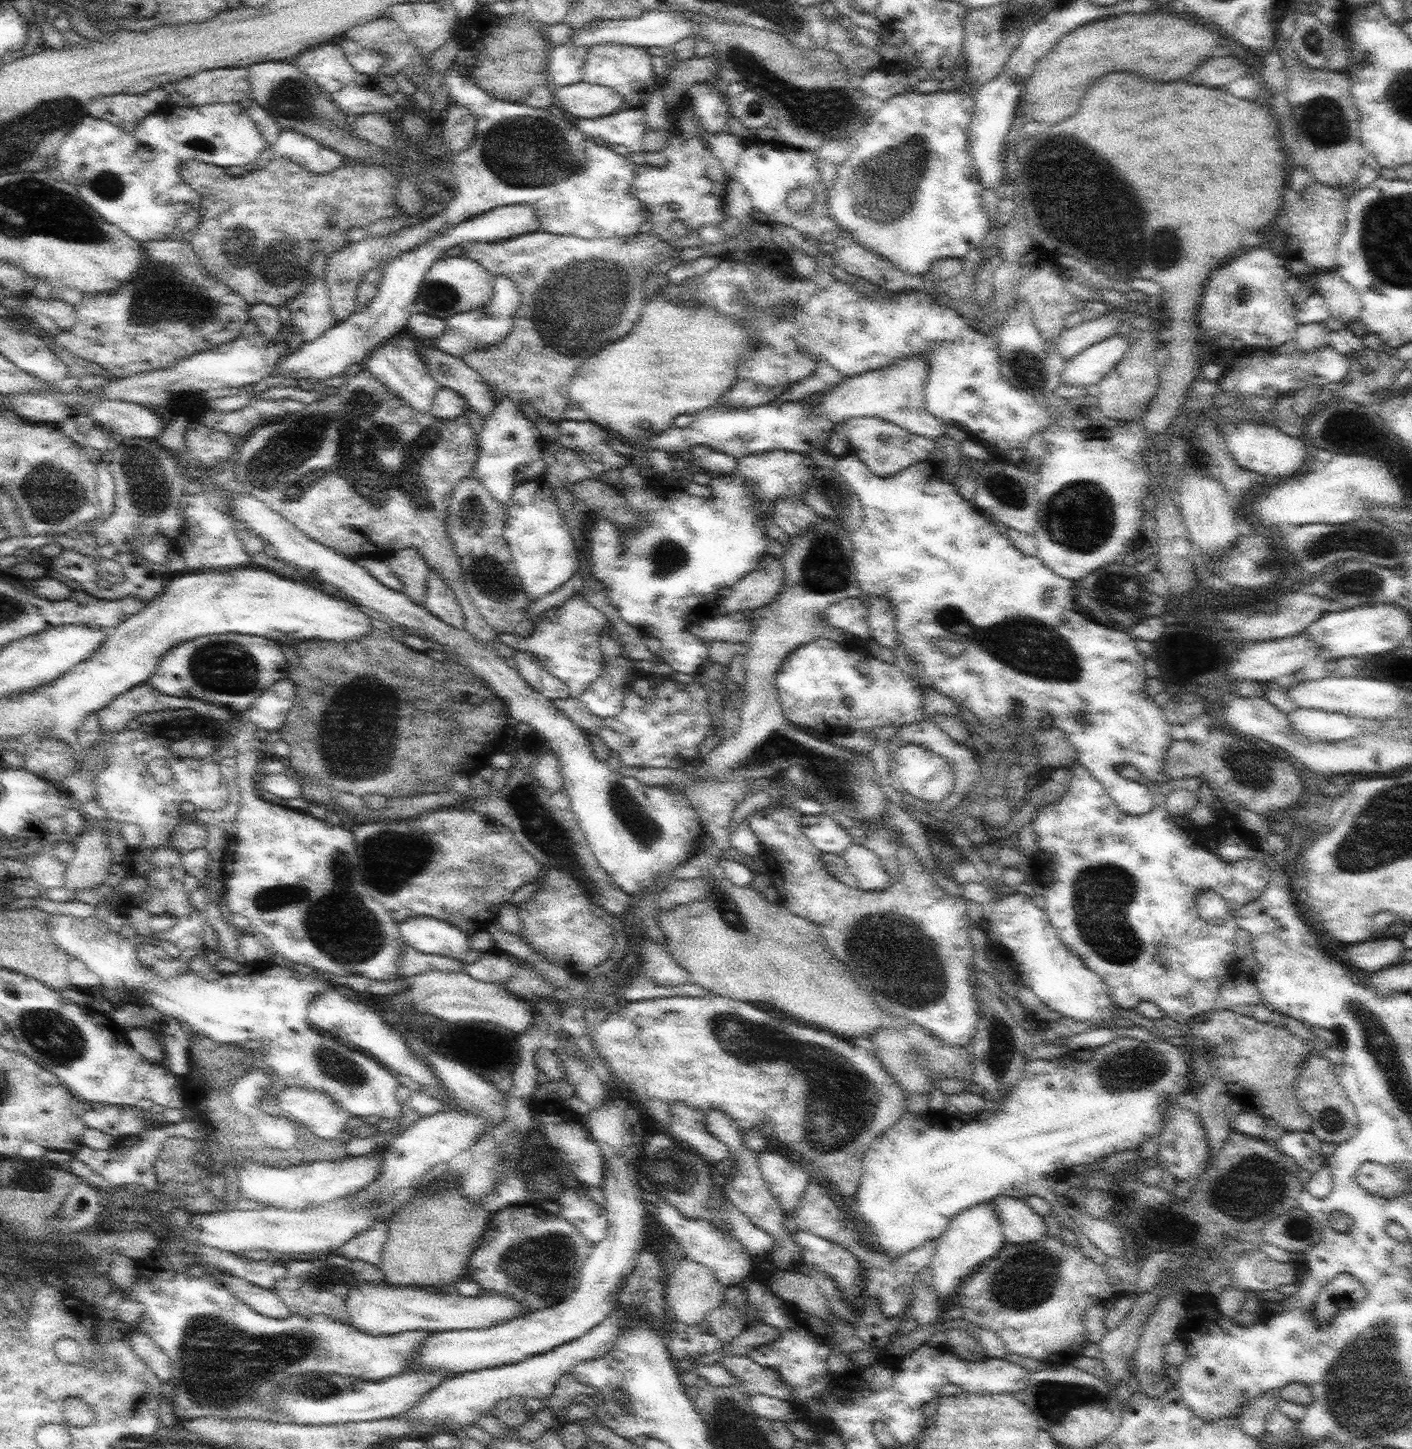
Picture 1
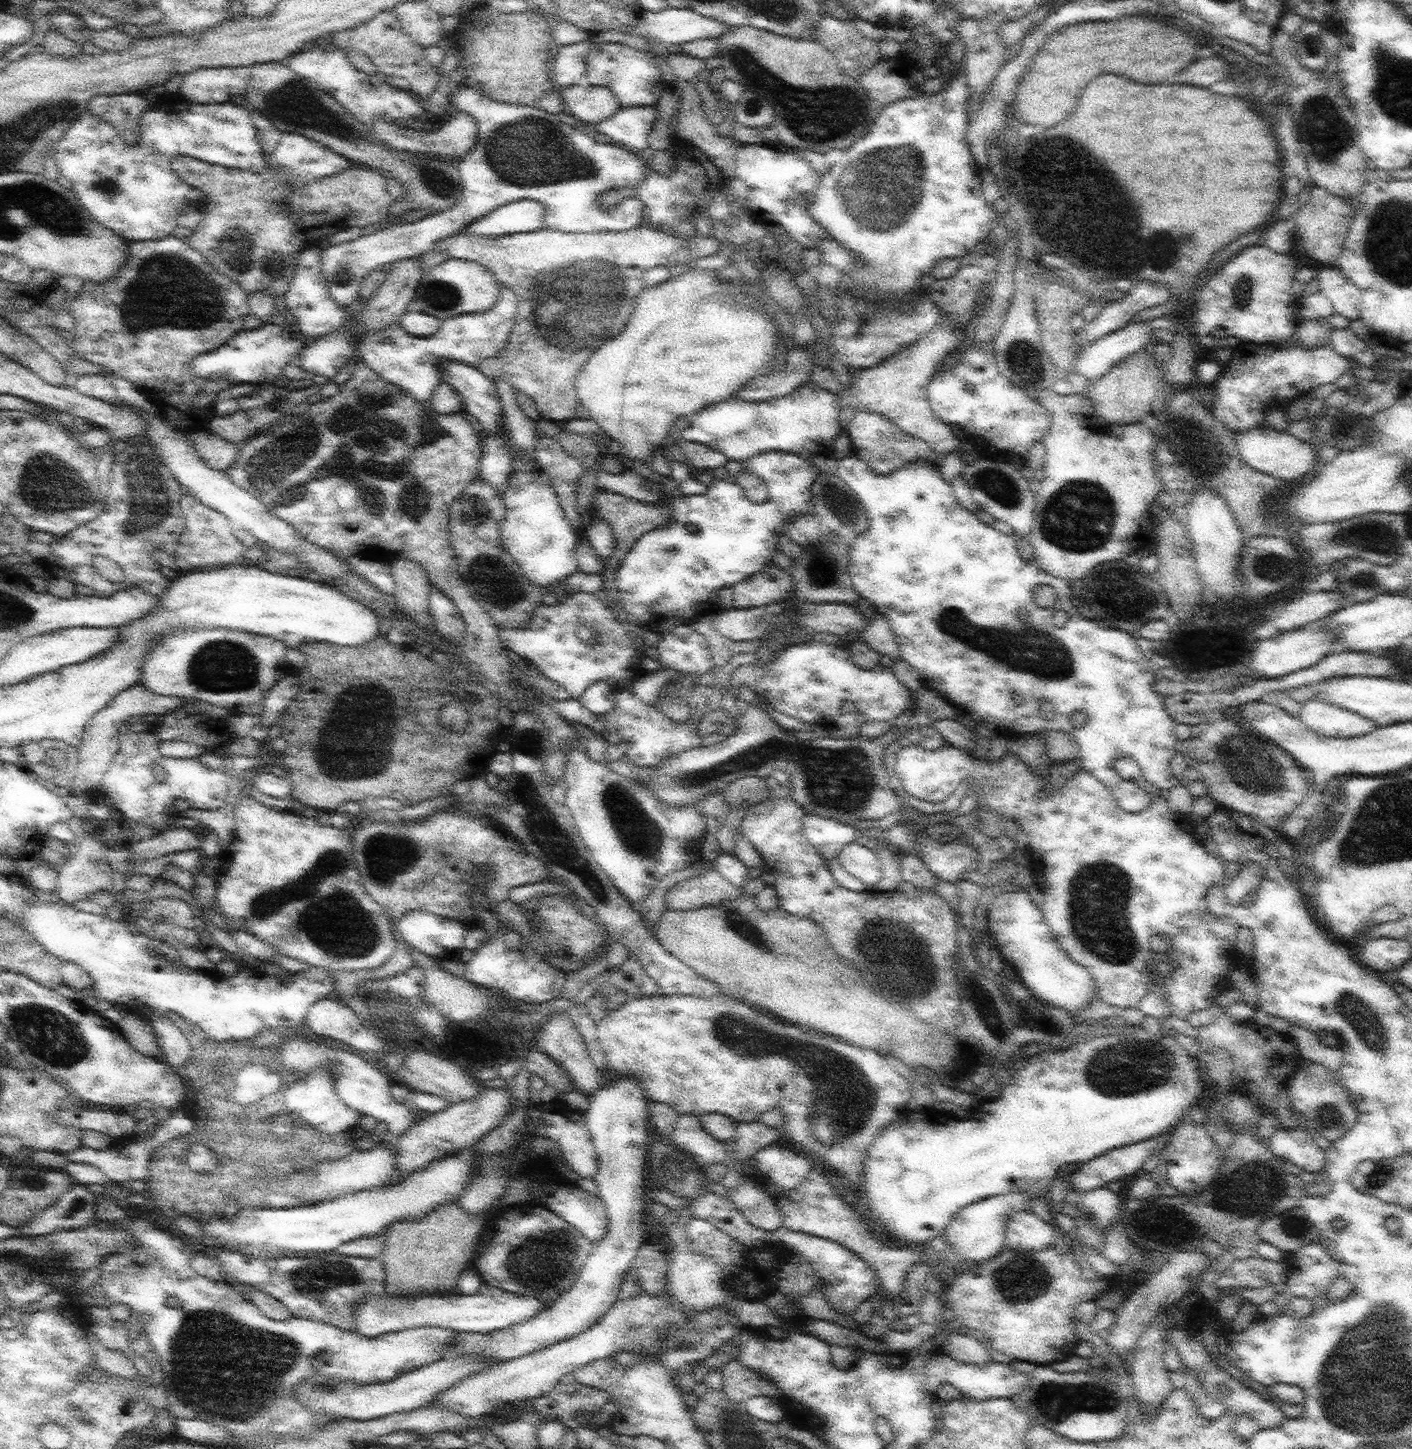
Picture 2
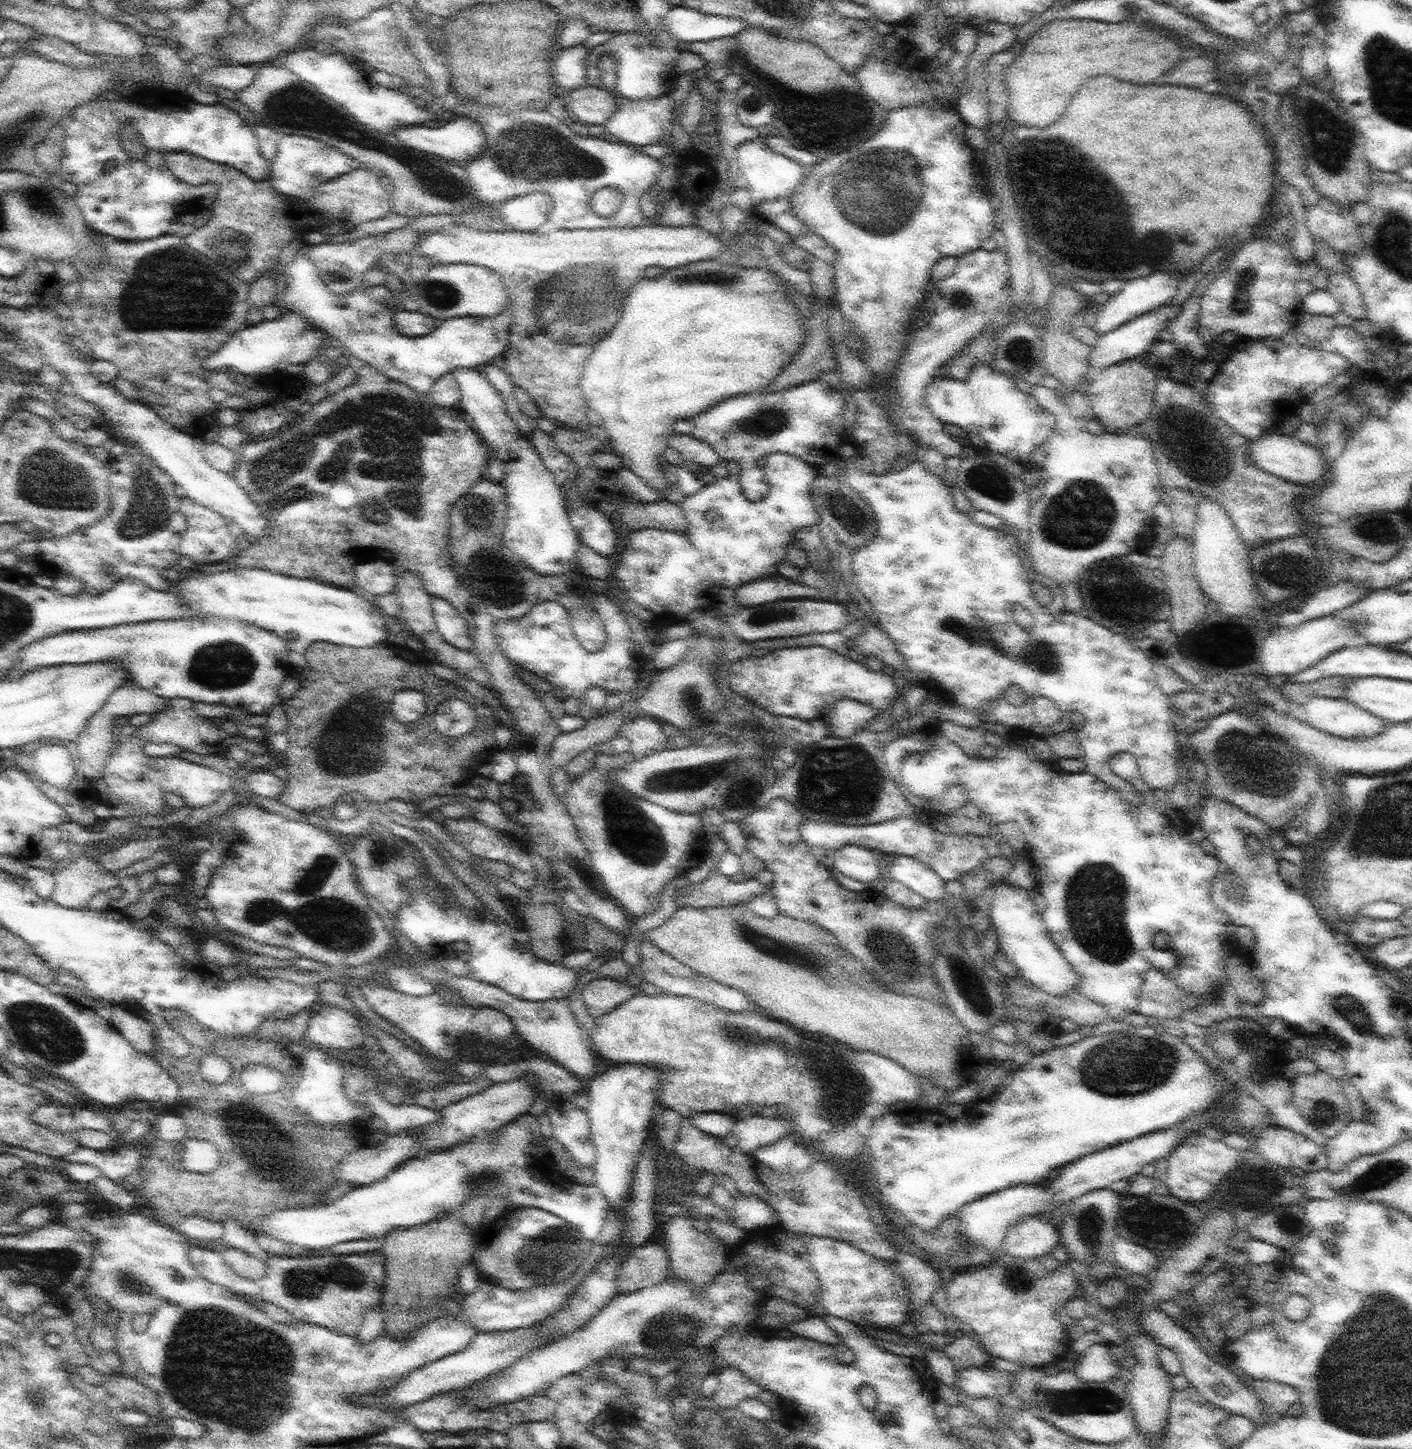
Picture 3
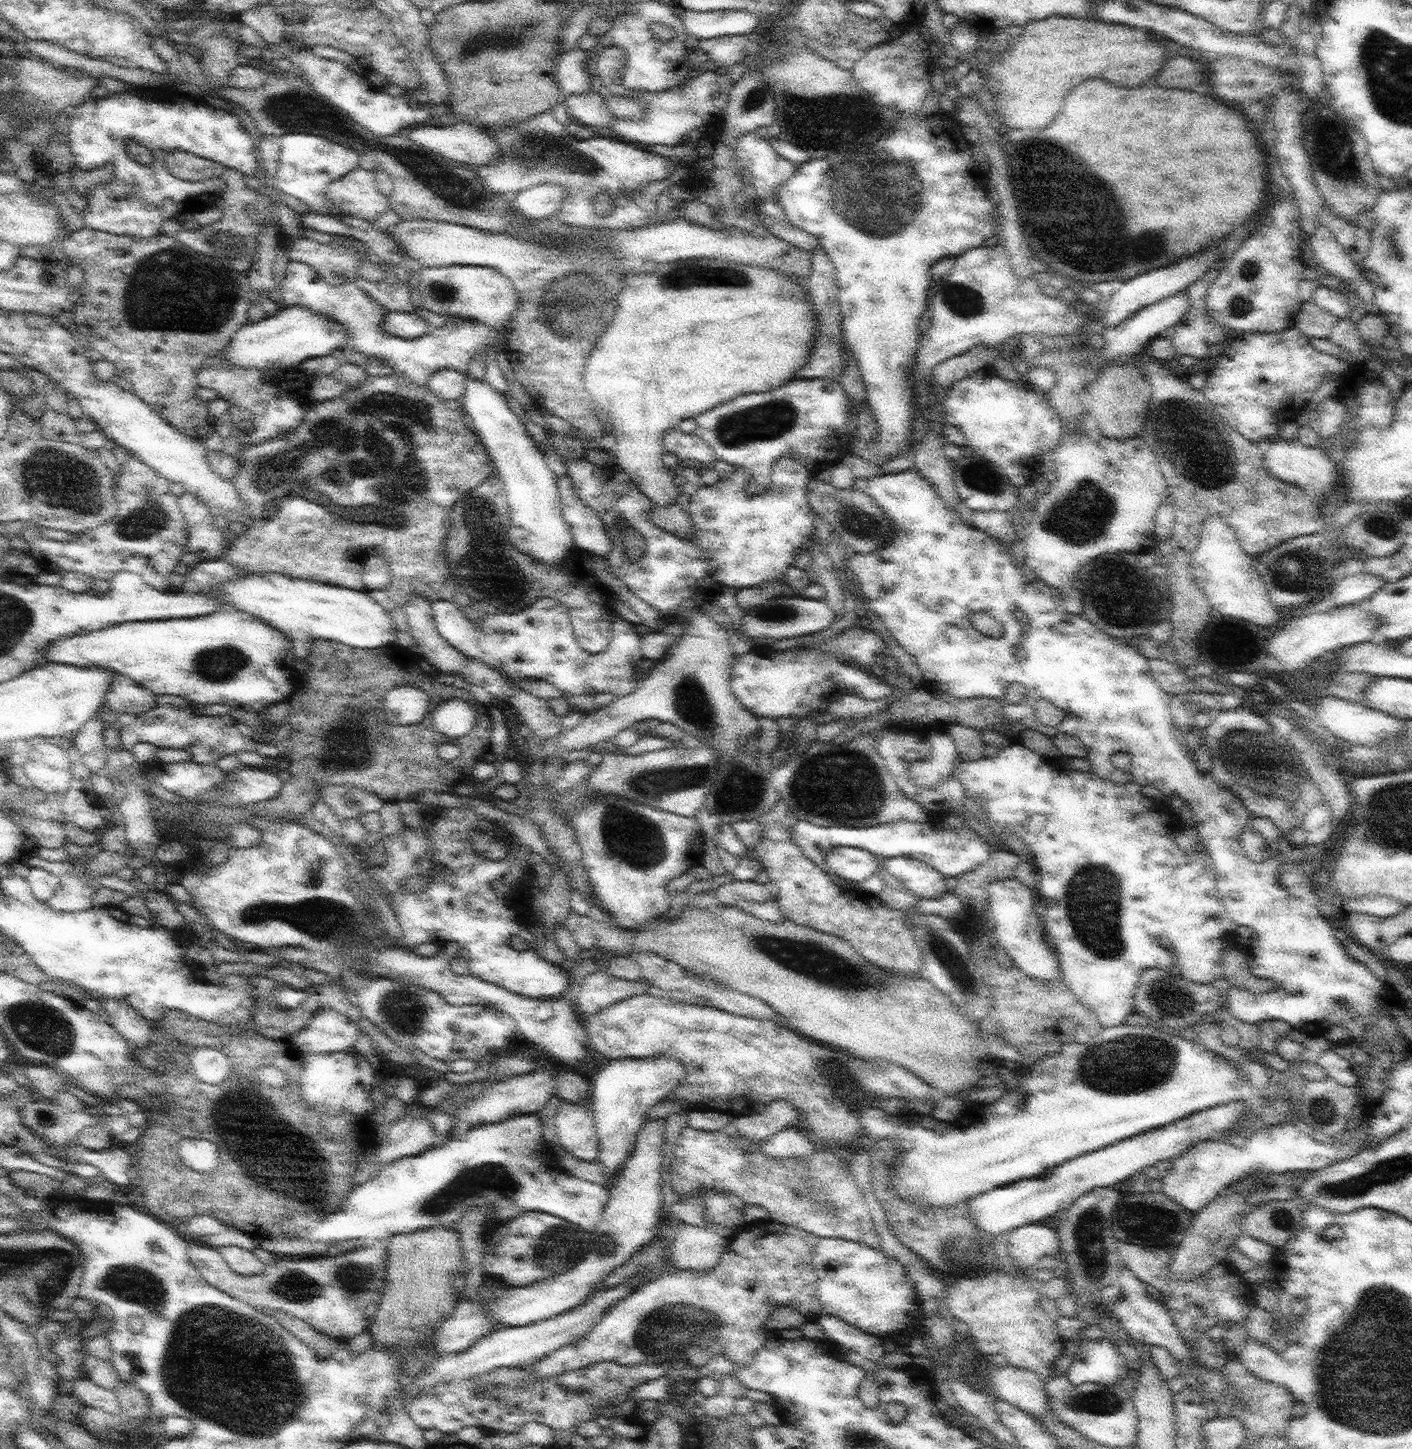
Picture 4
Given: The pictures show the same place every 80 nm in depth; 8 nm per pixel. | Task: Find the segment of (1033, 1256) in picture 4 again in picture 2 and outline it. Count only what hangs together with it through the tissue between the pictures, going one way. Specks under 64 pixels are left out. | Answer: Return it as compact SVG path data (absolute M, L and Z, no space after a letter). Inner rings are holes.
M1019 1210L1006 1224L1005 1248L1014 1252L1038 1252L1054 1246L1054 1223L1044 1222L1030 1210Z

